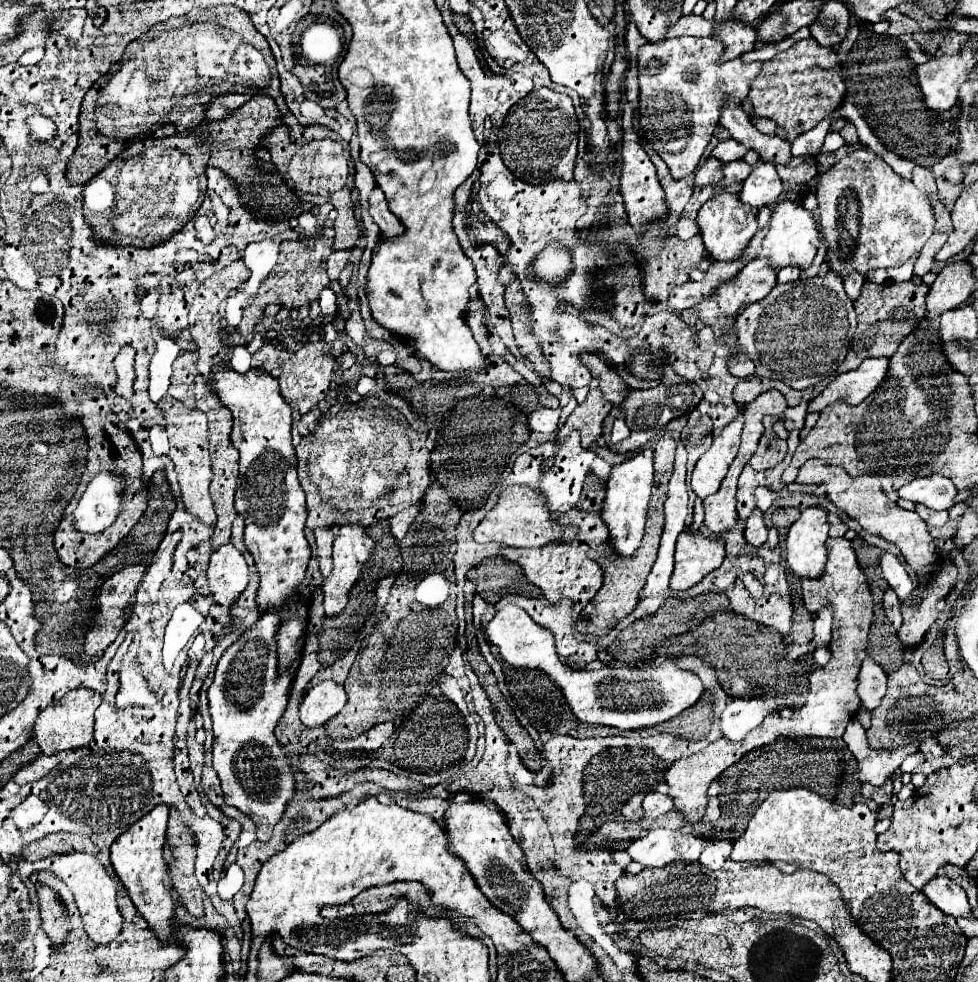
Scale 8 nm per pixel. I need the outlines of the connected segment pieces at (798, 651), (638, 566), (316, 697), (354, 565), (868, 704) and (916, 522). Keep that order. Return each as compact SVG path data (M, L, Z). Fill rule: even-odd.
M809 642L809 644L804 645L788 645L787 652L785 657L791 661L795 661L799 656L803 656L803 654L809 654L809 652L815 652L815 644L813 642Z
M649 514L647 518L647 528L645 528L645 536L641 542L641 548L637 550L635 556L631 558L615 558L615 554L607 552L605 544L593 548L589 552L589 558L593 558L599 566L603 566L603 586L599 588L599 592L595 594L595 598L591 600L589 606L585 606L585 610L581 612L581 618L577 620L575 628L581 634L597 634L597 636L605 636L619 620L623 620L627 614L633 612L633 608L637 606L639 600L639 592L645 586L647 574L653 568L653 562L657 558L657 550L659 550L659 540L661 540L661 532L663 532L663 516L661 514Z
M321 682L313 686L303 702L301 702L301 722L305 728L317 728L323 726L329 718L337 716L347 702L347 694L341 684L337 682Z
M359 522L355 524L343 524L343 526L335 526L335 544L333 544L333 572L327 576L325 584L323 584L323 604L325 604L325 614L329 618L339 616L343 612L343 608L347 606L349 600L349 592L355 586L355 582L361 578L361 570L365 566L365 562L371 556L375 542L373 538L367 534L367 528L363 528Z
M867 656L861 666L859 686L857 686L861 706L867 710L875 710L881 704L885 690L887 690L887 674L873 658Z
M813 458L801 466L795 482L799 482L799 484L825 484L827 486L827 490L825 490L827 498L837 508L841 508L849 518L857 520L859 526L863 530L867 530L869 534L875 534L875 536L885 538L887 542L893 542L899 548L899 552L903 554L903 560L907 562L907 566L911 568L911 572L915 576L931 576L937 570L939 550L933 544L933 538L927 530L927 524L915 512L903 510L897 504L889 504L889 498L881 490L881 482L875 476L853 478L845 472L845 468L827 466L819 458Z

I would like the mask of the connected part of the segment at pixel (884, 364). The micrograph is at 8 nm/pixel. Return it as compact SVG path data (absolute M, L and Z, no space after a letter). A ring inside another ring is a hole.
M869 358L851 372L839 374L817 398L809 402L809 412L821 412L835 400L843 400L847 404L863 402L885 378L889 368L887 358Z

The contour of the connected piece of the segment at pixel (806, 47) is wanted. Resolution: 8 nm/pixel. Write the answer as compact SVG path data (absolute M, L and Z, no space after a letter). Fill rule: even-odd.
M813 38L799 40L789 50L779 52L775 60L763 66L761 74L749 86L749 98L755 112L781 124L787 132L787 140L793 142L803 132L815 128L823 118L831 118L829 132L839 132L849 122L843 116L835 116L835 112L843 106L847 92L845 78L847 74L837 60L835 48L817 46ZM797 52L803 52L803 56Z

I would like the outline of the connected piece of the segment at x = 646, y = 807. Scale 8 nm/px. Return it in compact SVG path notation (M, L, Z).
M647 792L643 798L643 818L657 818L665 812L673 810L673 798L659 794L659 792Z

